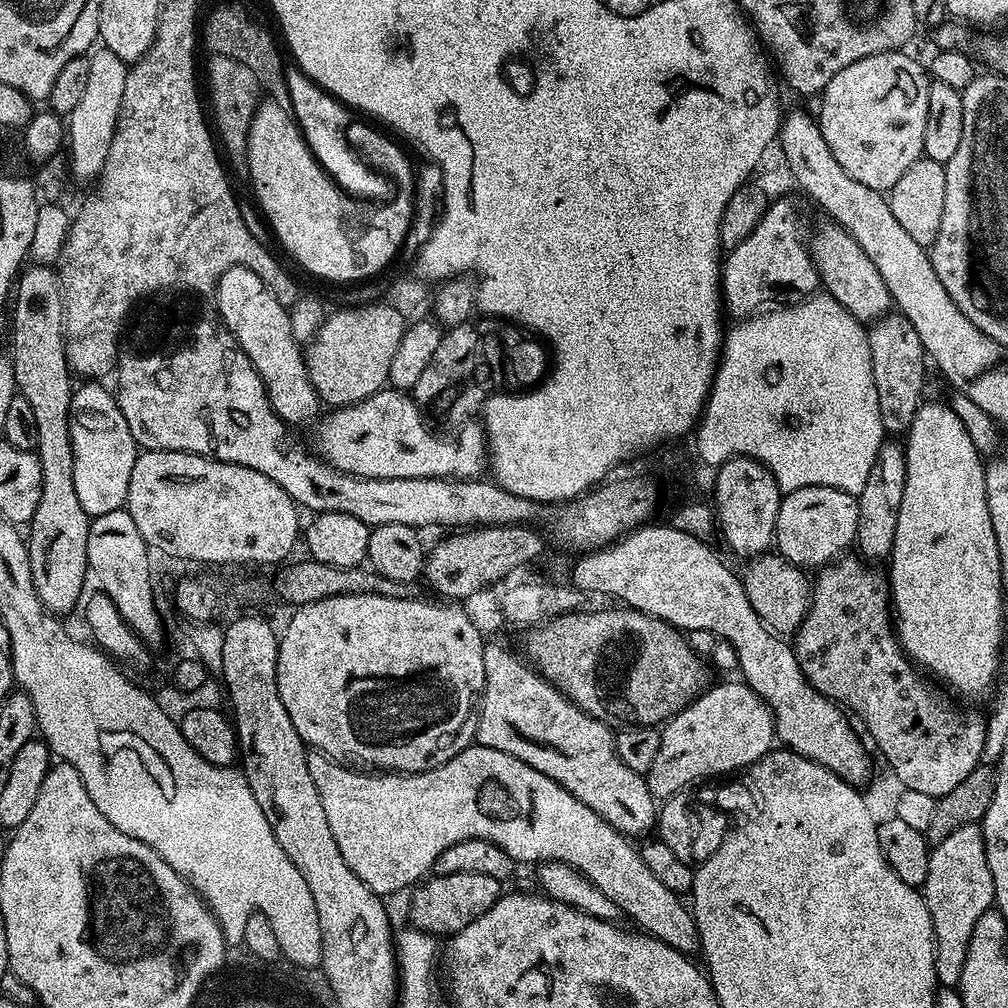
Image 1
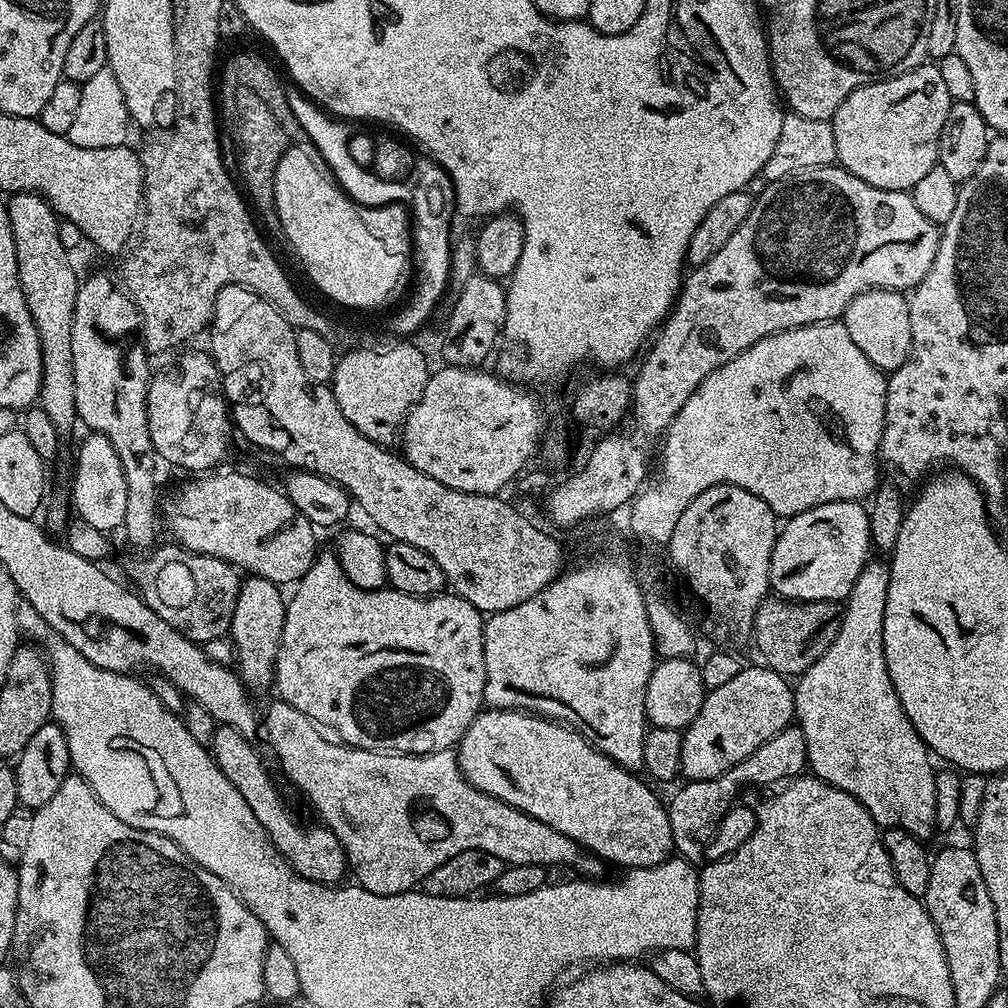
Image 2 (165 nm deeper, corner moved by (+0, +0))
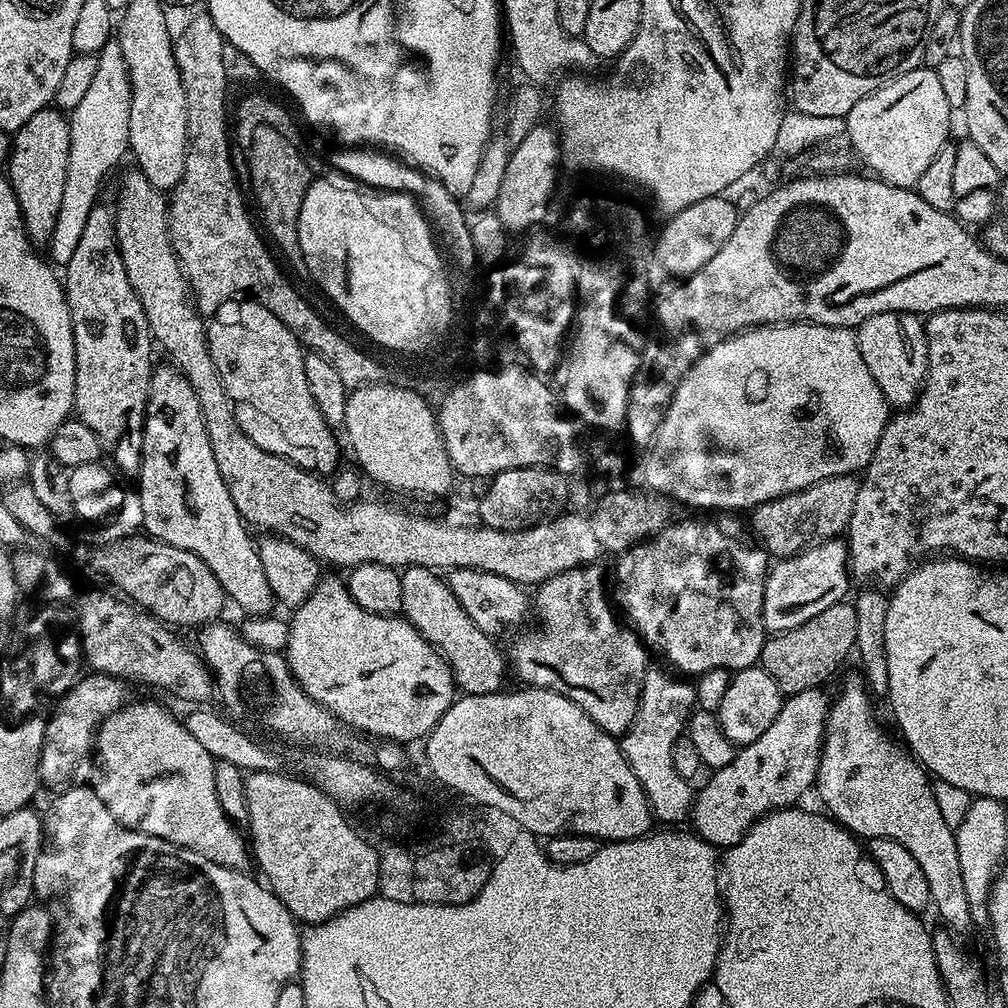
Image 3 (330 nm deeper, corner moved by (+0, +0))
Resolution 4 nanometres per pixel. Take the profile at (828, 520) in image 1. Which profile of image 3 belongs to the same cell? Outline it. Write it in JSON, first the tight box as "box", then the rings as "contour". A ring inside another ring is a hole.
{"box":[762,539,850,634],"contour":[[[843,539],[822,540],[797,552],[795,556],[777,559],[768,569],[762,598],[762,622],[768,634],[794,630],[802,622],[810,622],[814,614],[822,614],[826,606],[834,606],[845,599],[850,585],[848,546]]]}

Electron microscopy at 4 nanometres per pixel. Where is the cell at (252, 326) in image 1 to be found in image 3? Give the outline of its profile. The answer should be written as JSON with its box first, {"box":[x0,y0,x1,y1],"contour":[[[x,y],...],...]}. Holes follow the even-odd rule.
{"box":[207,298,340,474],"contour":[[[251,298],[228,300],[218,306],[216,315],[207,321],[208,353],[222,378],[222,386],[226,386],[226,394],[234,402],[238,426],[255,442],[270,454],[278,454],[287,460],[317,474],[332,474],[337,471],[340,460],[340,444],[336,441],[333,425],[322,418],[322,410],[318,410],[318,402],[314,402],[314,394],[310,394],[310,382],[306,382],[305,349],[296,335],[285,326],[266,306]],[[236,364],[256,364],[252,366],[254,378],[240,382],[236,386]]]}

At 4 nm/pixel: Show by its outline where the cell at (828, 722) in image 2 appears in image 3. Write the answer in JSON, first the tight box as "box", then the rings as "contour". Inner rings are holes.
{"box":[814,674,973,934],"contour":[[[853,674],[848,681],[840,688],[840,693],[834,696],[834,699],[828,706],[828,717],[826,718],[826,726],[824,727],[824,748],[820,752],[820,761],[818,762],[818,774],[814,785],[815,795],[820,795],[820,800],[825,804],[827,815],[835,820],[837,824],[841,824],[848,829],[853,836],[857,838],[890,838],[894,842],[902,842],[902,846],[906,846],[906,850],[910,850],[910,854],[914,854],[914,858],[918,861],[918,866],[922,866],[922,874],[926,874],[926,882],[930,886],[930,904],[940,915],[944,922],[943,927],[953,934],[961,934],[967,930],[968,926],[973,925],[972,909],[966,898],[966,886],[962,886],[962,869],[958,862],[958,846],[956,845],[956,834],[953,828],[948,825],[946,818],[942,818],[942,810],[938,810],[938,798],[934,794],[932,784],[930,783],[929,773],[923,764],[908,751],[907,747],[895,744],[890,737],[884,733],[882,725],[876,721],[876,716],[872,713],[873,697],[870,695],[863,679],[859,675]]]}

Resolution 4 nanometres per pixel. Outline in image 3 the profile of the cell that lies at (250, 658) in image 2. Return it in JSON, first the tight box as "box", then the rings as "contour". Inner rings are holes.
{"box":[138,367,276,615],"contour":[[[157,367],[153,371],[148,391],[142,442],[143,460],[138,473],[143,531],[153,540],[161,540],[170,546],[178,546],[178,550],[190,550],[190,554],[200,556],[218,578],[225,597],[229,601],[236,600],[244,614],[269,615],[276,604],[276,595],[270,590],[270,582],[266,582],[266,570],[262,566],[257,541],[252,541],[253,533],[249,525],[238,514],[238,506],[234,506],[234,498],[230,498],[230,490],[226,490],[226,482],[222,482],[222,474],[218,474],[218,462],[214,462],[214,450],[210,450],[210,438],[206,438],[198,394],[194,394],[190,382],[181,372],[175,367],[167,367]]]}

